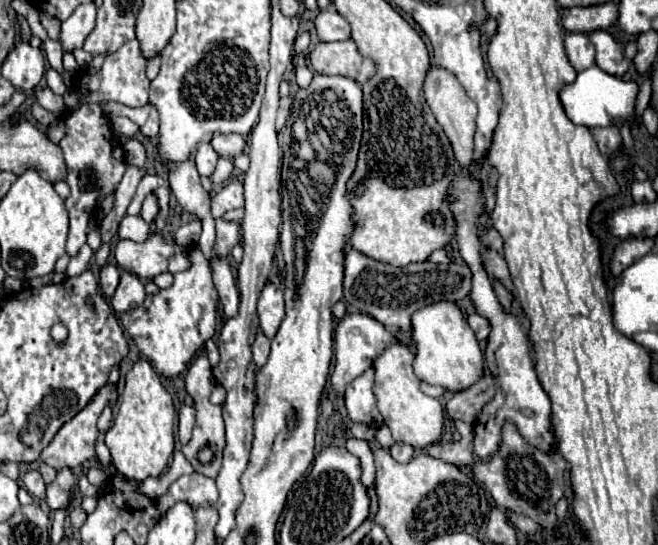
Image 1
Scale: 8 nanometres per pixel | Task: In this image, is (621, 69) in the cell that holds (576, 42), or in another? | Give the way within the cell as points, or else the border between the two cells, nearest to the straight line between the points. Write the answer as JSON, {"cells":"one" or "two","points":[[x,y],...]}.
{"cells":"two","points":[[588,34],[591,43],[595,46],[596,49],[596,64]]}

